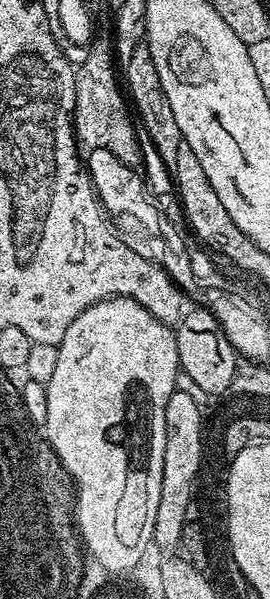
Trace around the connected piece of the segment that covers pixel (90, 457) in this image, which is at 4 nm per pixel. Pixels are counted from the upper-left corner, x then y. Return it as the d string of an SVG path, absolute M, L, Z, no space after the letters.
M110 297L99 301L93 307L81 311L73 323L65 331L65 339L61 339L58 345L57 367L53 370L53 379L49 379L47 387L47 402L49 403L49 415L45 426L47 442L53 447L53 451L61 459L61 463L71 474L75 486L76 515L82 518L83 530L87 535L91 548L98 553L104 566L111 569L130 568L144 552L145 543L153 540L153 523L157 519L157 503L161 503L161 475L165 463L165 403L169 403L169 395L173 395L180 380L181 370L179 356L177 355L177 343L175 342L175 329L166 325L164 321L158 321L141 303L137 303L128 297Z

